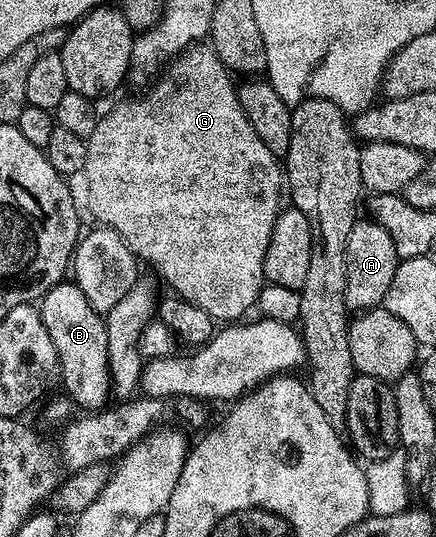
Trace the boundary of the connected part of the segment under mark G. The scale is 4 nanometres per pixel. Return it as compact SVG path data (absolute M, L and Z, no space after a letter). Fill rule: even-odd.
M204 43L190 46L167 66L166 72L145 92L149 93L144 98L136 97L133 101L120 101L105 117L103 114L97 120L94 131L86 139L88 150L82 170L82 178L84 177L85 183L88 184L88 209L100 220L97 222L101 226L118 231L118 235L122 235L122 239L127 241L137 258L143 264L145 261L146 264L152 265L153 271L172 288L169 290L173 294L201 308L216 323L239 322L245 316L243 313L255 306L260 289L266 283L264 260L270 247L270 235L274 231L276 217L282 208L281 162L277 154L272 153L270 147L262 143L262 139L258 139L254 127L250 127L250 119L246 119L242 111L242 103L238 103L236 86L237 82L233 74L220 62L211 47Z

